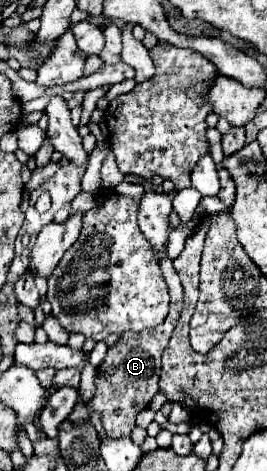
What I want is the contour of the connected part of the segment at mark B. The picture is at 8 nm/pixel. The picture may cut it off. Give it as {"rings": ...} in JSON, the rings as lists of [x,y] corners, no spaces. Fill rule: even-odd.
{"rings":[[[166,252],[160,258],[160,268],[162,268],[162,276],[168,284],[168,292],[170,292],[170,312],[168,312],[166,320],[160,326],[150,328],[146,332],[124,332],[122,338],[108,348],[106,358],[100,364],[96,380],[94,380],[96,382],[94,396],[92,396],[92,400],[88,400],[88,408],[92,412],[100,414],[102,428],[108,432],[110,438],[130,436],[130,432],[136,426],[134,424],[136,414],[142,408],[146,408],[150,404],[152,396],[158,392],[160,356],[168,344],[168,338],[170,338],[170,334],[178,322],[180,310],[182,310],[182,284],[172,266],[172,258]]]}

